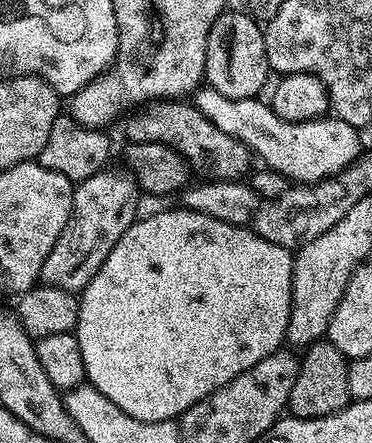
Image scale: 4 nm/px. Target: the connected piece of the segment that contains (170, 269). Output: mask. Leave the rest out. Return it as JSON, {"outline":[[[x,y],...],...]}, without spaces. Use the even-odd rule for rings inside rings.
{"outline":[[[175,206],[167,212],[145,216],[135,220],[134,225],[122,235],[120,242],[112,246],[100,270],[90,279],[88,286],[82,289],[78,302],[76,335],[80,342],[80,354],[84,358],[86,380],[93,384],[96,390],[100,390],[104,398],[112,398],[112,402],[116,402],[116,406],[120,406],[124,414],[132,414],[132,418],[140,418],[140,422],[160,422],[181,417],[182,413],[188,411],[196,402],[211,396],[216,390],[232,382],[232,378],[244,374],[252,366],[256,366],[256,362],[268,358],[283,347],[286,327],[290,321],[294,257],[291,249],[276,246],[260,238],[255,232],[249,232],[247,228],[229,224],[191,208]]]}

